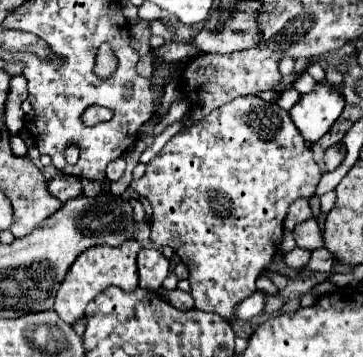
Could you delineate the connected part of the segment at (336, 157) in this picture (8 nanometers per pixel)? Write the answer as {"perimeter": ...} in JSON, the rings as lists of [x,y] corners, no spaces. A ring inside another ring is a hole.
{"perimeter":[[[343,140],[337,142],[337,144],[333,144],[333,146],[325,152],[325,164],[327,164],[327,170],[335,170],[335,168],[343,162],[345,154],[347,154],[347,148],[345,148],[345,142],[343,142]]]}

